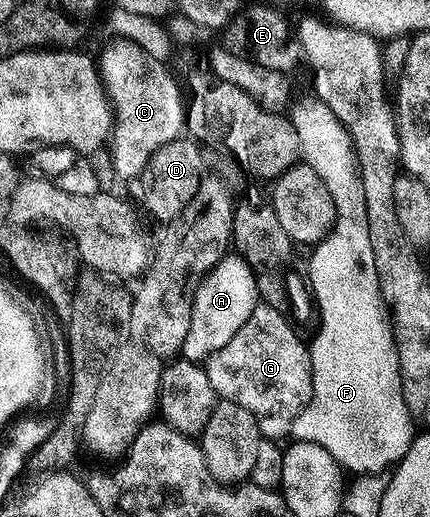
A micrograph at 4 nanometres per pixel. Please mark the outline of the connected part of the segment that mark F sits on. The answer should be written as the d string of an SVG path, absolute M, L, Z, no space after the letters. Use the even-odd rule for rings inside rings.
M311 110L297 118L299 145L306 165L315 169L325 188L329 188L329 196L333 196L335 225L326 238L310 251L311 259L305 269L305 278L317 307L319 331L315 339L309 342L313 376L311 399L297 420L293 420L290 437L301 442L321 444L321 448L328 450L344 471L352 475L378 474L394 467L405 456L413 437L413 419L403 399L399 353L391 331L391 315L378 287L357 150L345 127L329 112L319 110Z

